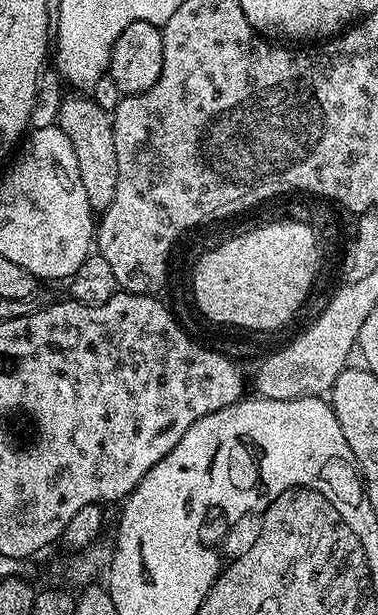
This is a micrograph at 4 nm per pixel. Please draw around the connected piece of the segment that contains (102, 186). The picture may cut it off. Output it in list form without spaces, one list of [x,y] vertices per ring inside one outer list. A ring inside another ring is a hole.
[[[70,93],[66,100],[58,107],[56,124],[72,143],[73,152],[76,153],[77,168],[80,171],[81,184],[84,185],[88,205],[94,213],[101,213],[112,205],[112,197],[116,197],[116,133],[114,132],[114,116],[109,111],[100,109],[93,97],[86,93]]]

